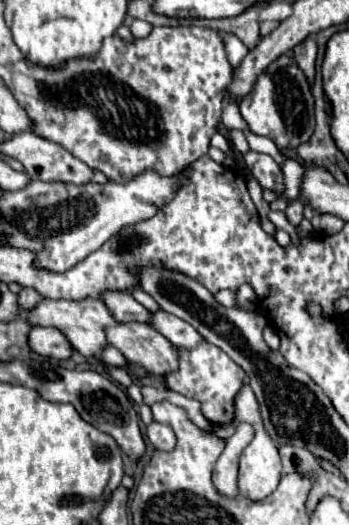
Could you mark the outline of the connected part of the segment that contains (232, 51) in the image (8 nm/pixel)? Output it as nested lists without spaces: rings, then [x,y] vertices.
[[[218,31],[218,35],[222,37],[224,41],[224,49],[226,49],[226,55],[228,55],[228,61],[238,67],[240,61],[246,57],[248,49],[246,45],[242,45],[242,41],[238,37],[234,37],[234,33],[226,33],[226,31]]]

